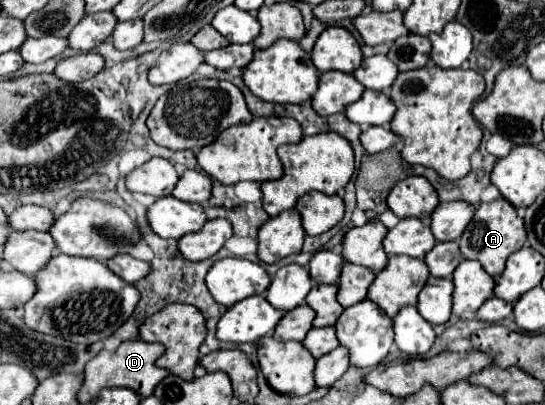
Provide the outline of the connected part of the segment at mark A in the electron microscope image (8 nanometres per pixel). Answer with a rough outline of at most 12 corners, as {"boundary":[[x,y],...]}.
{"boundary":[[505,198],[479,204],[459,238],[463,258],[493,278],[527,242]]}

